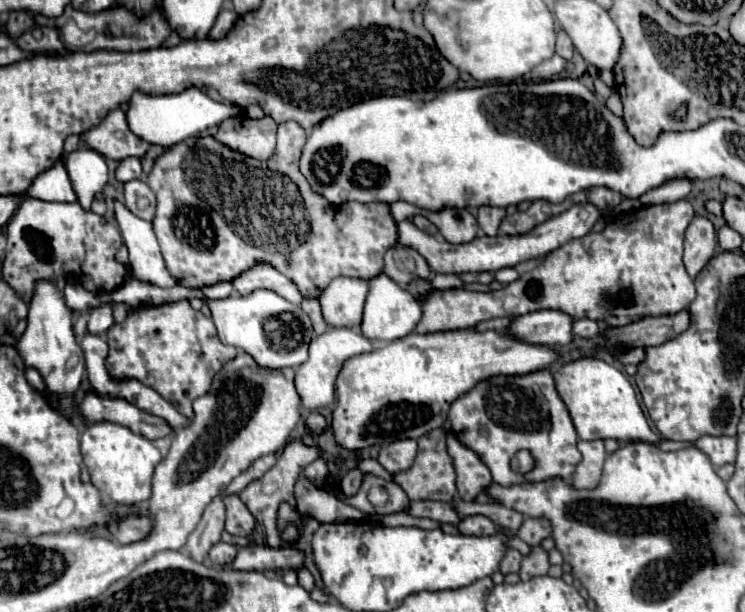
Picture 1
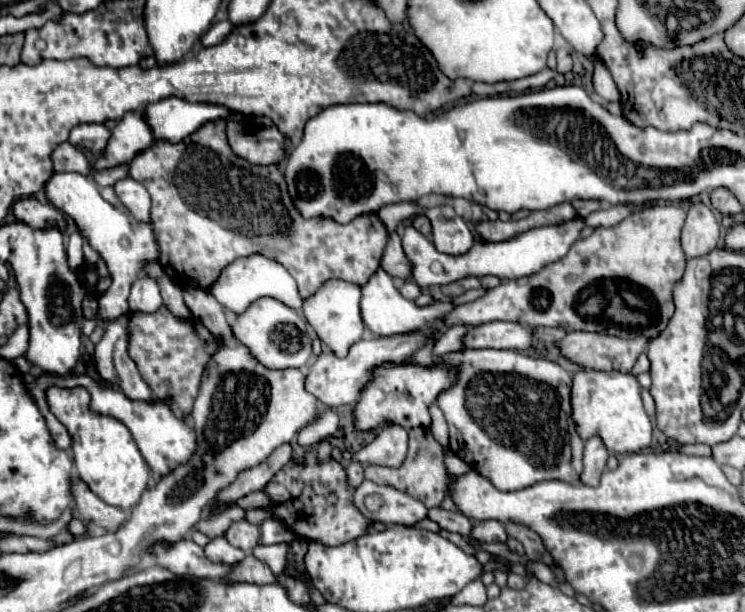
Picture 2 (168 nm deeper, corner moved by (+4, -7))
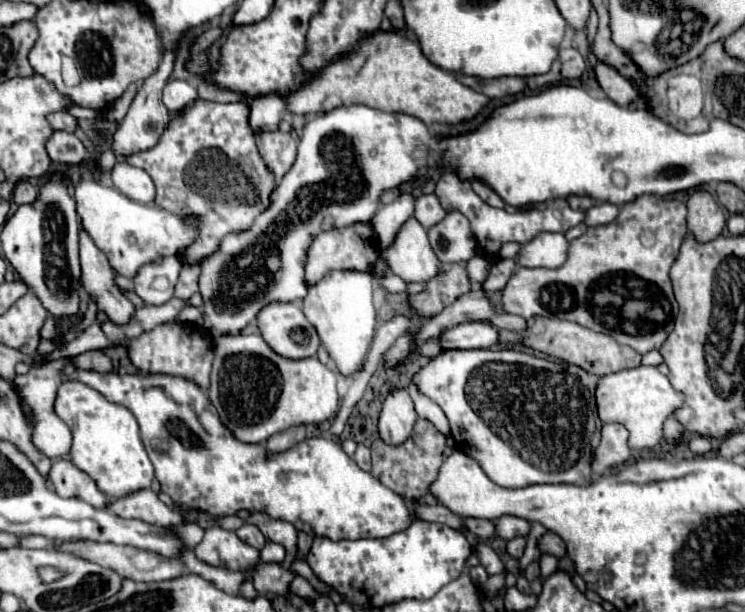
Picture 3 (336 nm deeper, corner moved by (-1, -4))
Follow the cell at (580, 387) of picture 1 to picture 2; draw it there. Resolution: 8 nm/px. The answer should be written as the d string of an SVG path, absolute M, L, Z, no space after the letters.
M580 369L572 377L572 419L576 421L576 433L586 441L600 437L610 453L636 453L650 447L652 423L644 411L640 399L640 383L634 375L618 371L594 371Z

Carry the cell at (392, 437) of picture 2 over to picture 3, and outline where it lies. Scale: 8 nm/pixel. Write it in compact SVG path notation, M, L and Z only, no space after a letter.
M405 388L389 392L389 396L383 402L383 410L379 418L381 440L393 446L403 444L409 438L415 420L417 420L417 412L413 408L413 400L409 392Z

